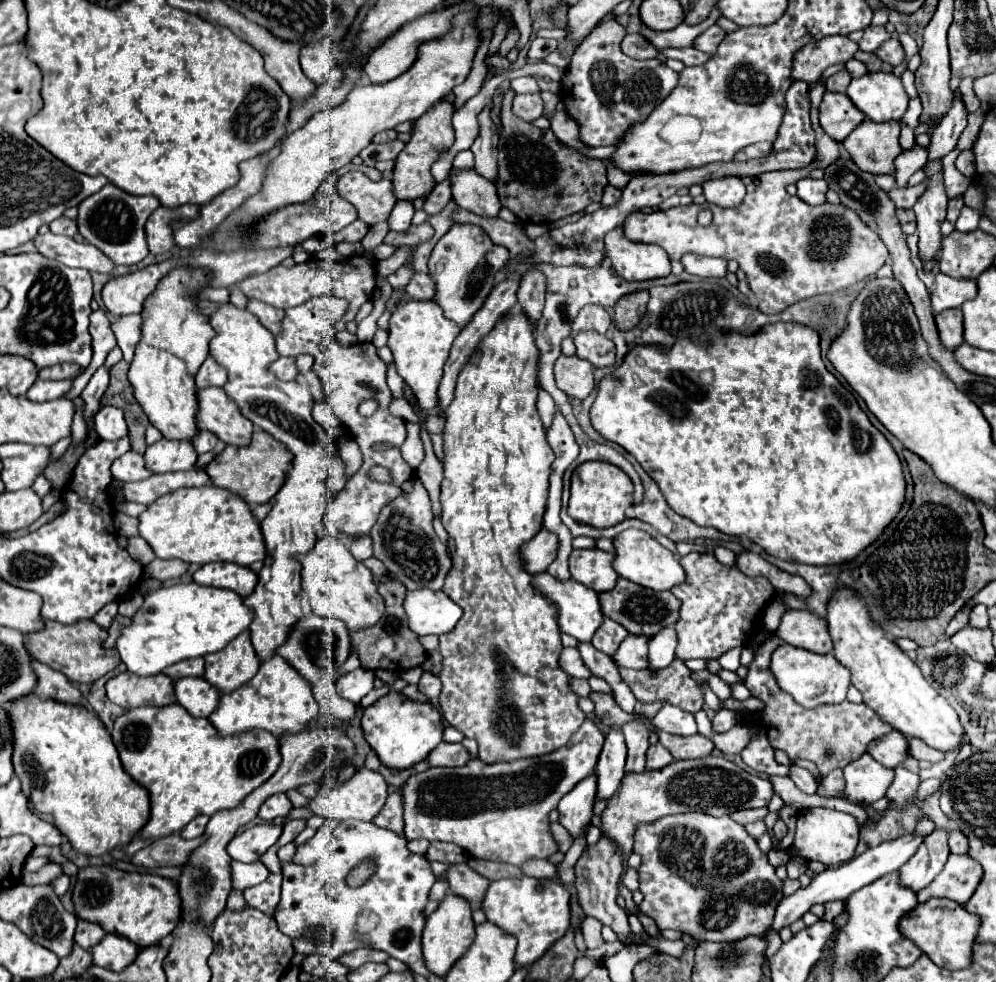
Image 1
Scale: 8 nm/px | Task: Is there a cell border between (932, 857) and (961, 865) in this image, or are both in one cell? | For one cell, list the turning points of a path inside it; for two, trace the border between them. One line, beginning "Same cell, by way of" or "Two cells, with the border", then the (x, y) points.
Two cells, with the border (917, 893), (928, 886), (938, 874), (942, 873), (951, 853)

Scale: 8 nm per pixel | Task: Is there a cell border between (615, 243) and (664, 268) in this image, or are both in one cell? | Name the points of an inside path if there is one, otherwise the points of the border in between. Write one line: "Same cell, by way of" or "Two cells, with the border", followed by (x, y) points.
Same cell, by way of (615, 250), (634, 266)

